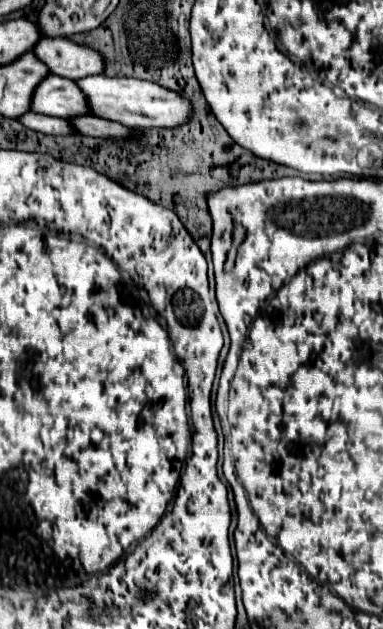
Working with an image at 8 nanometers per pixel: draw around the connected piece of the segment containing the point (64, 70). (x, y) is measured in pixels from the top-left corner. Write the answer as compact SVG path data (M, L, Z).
M41 38L33 46L33 54L49 68L51 74L63 78L79 80L103 72L103 60L95 50L73 44L67 38Z

